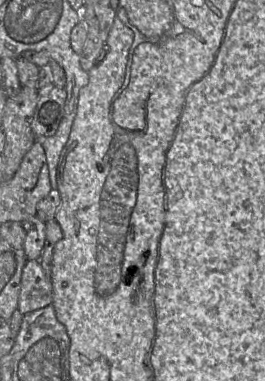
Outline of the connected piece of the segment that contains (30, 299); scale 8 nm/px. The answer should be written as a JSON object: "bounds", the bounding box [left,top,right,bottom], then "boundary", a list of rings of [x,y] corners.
{"bounds":[18,260,53,313],"boundary":[[[28,260],[22,271],[18,310],[26,313],[52,304],[53,286],[39,260]]]}

